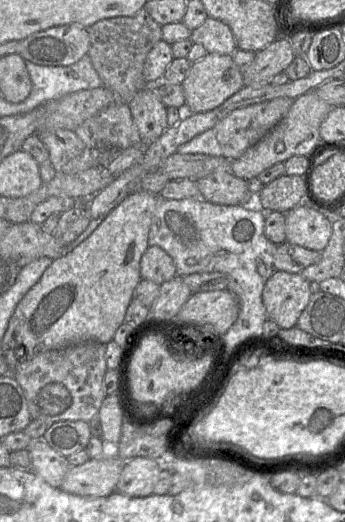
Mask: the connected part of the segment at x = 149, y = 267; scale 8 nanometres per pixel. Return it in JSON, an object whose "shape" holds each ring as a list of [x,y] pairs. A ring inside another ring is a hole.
{"shape":[[[149,246],[140,262],[141,278],[159,285],[177,276],[173,258],[159,246]]]}

